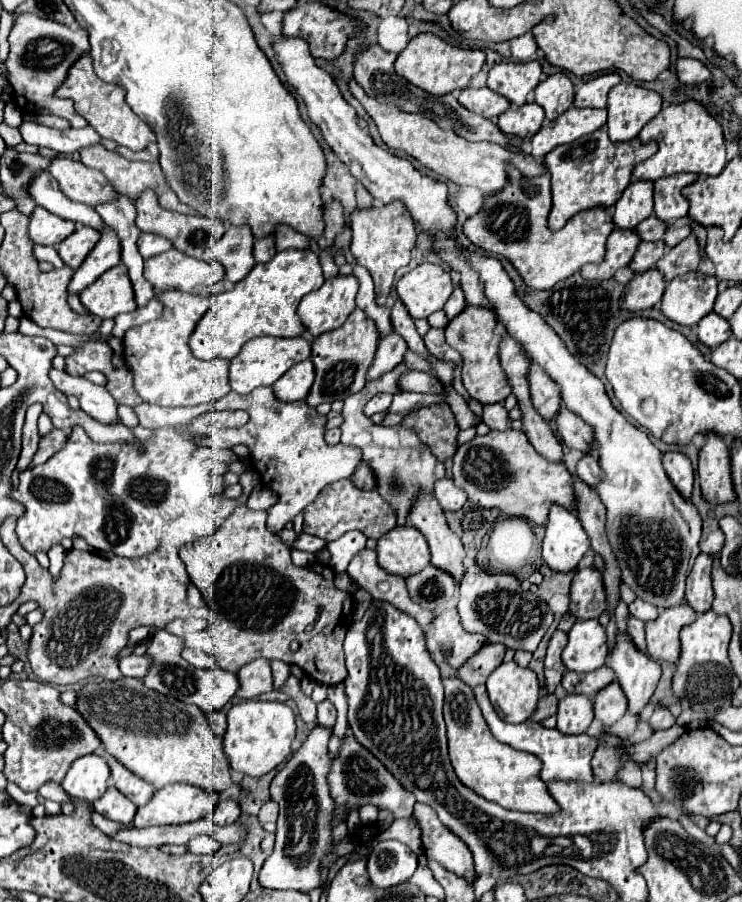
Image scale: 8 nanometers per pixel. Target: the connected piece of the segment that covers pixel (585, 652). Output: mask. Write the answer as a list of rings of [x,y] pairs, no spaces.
[[[576,620],[572,630],[568,632],[568,644],[562,650],[562,662],[568,670],[574,672],[592,672],[600,666],[604,666],[608,656],[608,646],[606,646],[606,632],[600,626],[598,620]]]

